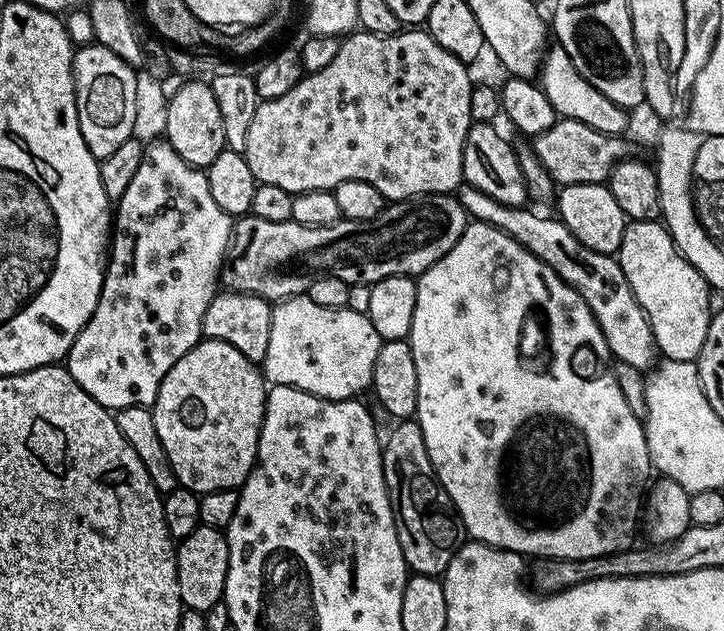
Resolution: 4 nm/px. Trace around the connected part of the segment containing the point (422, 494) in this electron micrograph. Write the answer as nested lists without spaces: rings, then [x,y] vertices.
[[[409,418],[395,426],[397,428],[383,441],[382,451],[384,477],[396,519],[398,542],[402,546],[404,560],[413,573],[439,577],[450,566],[450,558],[454,558],[461,544],[465,543],[464,524],[456,513],[450,494],[446,494],[436,477],[419,422]]]

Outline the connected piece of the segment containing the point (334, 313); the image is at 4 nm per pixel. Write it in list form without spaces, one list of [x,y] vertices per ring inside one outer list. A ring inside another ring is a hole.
[[[307,294],[303,296],[290,296],[286,300],[279,301],[279,303],[277,303],[272,309],[272,321],[270,322],[270,346],[266,346],[266,358],[264,359],[264,361],[262,361],[262,371],[269,385],[285,384],[286,386],[294,386],[298,390],[306,390],[310,394],[321,396],[322,398],[326,398],[327,400],[355,400],[357,398],[363,397],[362,394],[364,391],[367,393],[369,389],[371,389],[372,379],[374,378],[374,362],[376,361],[376,359],[378,359],[378,350],[380,349],[381,343],[382,341],[380,335],[378,334],[378,330],[374,330],[374,322],[370,322],[370,318],[365,313],[356,312],[355,310],[353,310],[353,308],[350,307],[331,308],[330,306],[318,306],[318,302],[314,302],[312,299],[310,299],[309,296],[307,296]]]

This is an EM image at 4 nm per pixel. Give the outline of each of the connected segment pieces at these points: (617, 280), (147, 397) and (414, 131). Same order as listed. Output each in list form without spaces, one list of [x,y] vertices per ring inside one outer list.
[[[467,186],[459,189],[458,199],[473,221],[494,226],[514,238],[514,242],[518,242],[543,264],[550,266],[550,270],[554,270],[554,274],[558,274],[562,282],[570,285],[584,299],[606,338],[606,346],[619,363],[641,370],[651,369],[657,363],[658,351],[651,324],[615,255],[582,246],[582,242],[578,242],[578,238],[570,234],[563,220],[555,215],[539,216],[538,213],[531,212],[531,207],[528,206],[499,204],[497,200],[490,198],[490,194],[482,194],[482,190]]]
[[[159,139],[145,147],[142,154],[142,166],[138,166],[130,186],[126,186],[126,194],[122,194],[122,198],[118,201],[118,207],[114,212],[114,227],[110,232],[110,255],[106,260],[104,285],[100,291],[100,297],[94,314],[86,322],[86,326],[80,331],[76,341],[72,343],[72,348],[66,357],[68,373],[78,382],[78,386],[82,386],[82,390],[86,390],[90,398],[94,398],[103,408],[109,410],[119,410],[130,406],[143,408],[151,406],[156,401],[162,378],[166,378],[174,362],[178,362],[178,358],[182,358],[194,345],[200,343],[204,331],[202,318],[206,318],[206,306],[210,306],[212,299],[218,295],[220,270],[224,266],[228,246],[232,242],[233,217],[223,212],[218,202],[214,202],[214,194],[210,194],[210,182],[207,175],[201,169],[185,162],[178,154],[178,150],[174,150],[174,146],[168,144],[167,139]]]
[[[363,30],[353,31],[340,40],[340,49],[338,54],[334,54],[334,58],[330,58],[330,66],[322,66],[322,70],[304,74],[296,87],[281,97],[260,101],[254,110],[254,118],[250,121],[250,134],[246,134],[243,151],[250,166],[250,174],[254,174],[257,184],[282,186],[282,190],[293,194],[310,190],[330,192],[342,182],[351,180],[370,182],[370,186],[382,193],[388,202],[411,200],[413,196],[430,196],[434,192],[455,193],[464,179],[464,143],[468,137],[468,129],[474,123],[470,114],[474,79],[468,70],[470,68],[467,63],[460,61],[449,50],[443,49],[427,30],[401,30],[392,36],[379,36]]]

